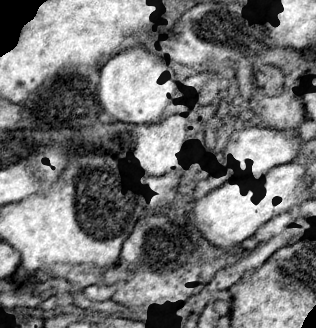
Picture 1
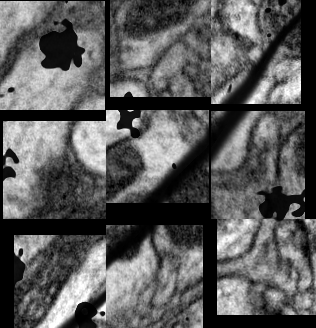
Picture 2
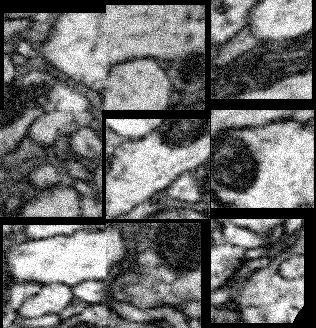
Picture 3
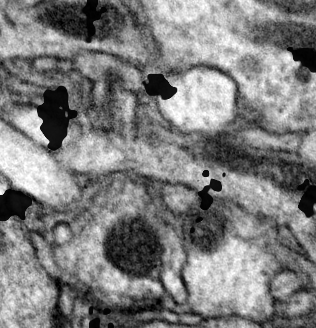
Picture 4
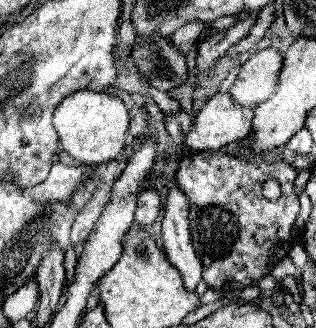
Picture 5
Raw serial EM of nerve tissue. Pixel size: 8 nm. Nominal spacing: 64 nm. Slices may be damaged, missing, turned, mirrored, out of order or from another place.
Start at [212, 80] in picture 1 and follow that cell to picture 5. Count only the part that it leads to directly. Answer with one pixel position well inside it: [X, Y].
[175, 124]

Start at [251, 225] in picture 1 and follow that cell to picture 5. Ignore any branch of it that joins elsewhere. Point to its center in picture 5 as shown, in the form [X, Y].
[307, 65]

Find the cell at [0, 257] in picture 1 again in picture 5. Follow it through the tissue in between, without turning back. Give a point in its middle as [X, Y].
[94, 324]

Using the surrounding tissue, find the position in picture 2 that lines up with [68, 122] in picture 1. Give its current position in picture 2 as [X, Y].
[77, 207]

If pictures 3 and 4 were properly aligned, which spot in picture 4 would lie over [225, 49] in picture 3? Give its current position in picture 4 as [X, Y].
[281, 136]

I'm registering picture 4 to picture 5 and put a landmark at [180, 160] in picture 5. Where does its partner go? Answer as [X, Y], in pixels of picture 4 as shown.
[135, 170]

